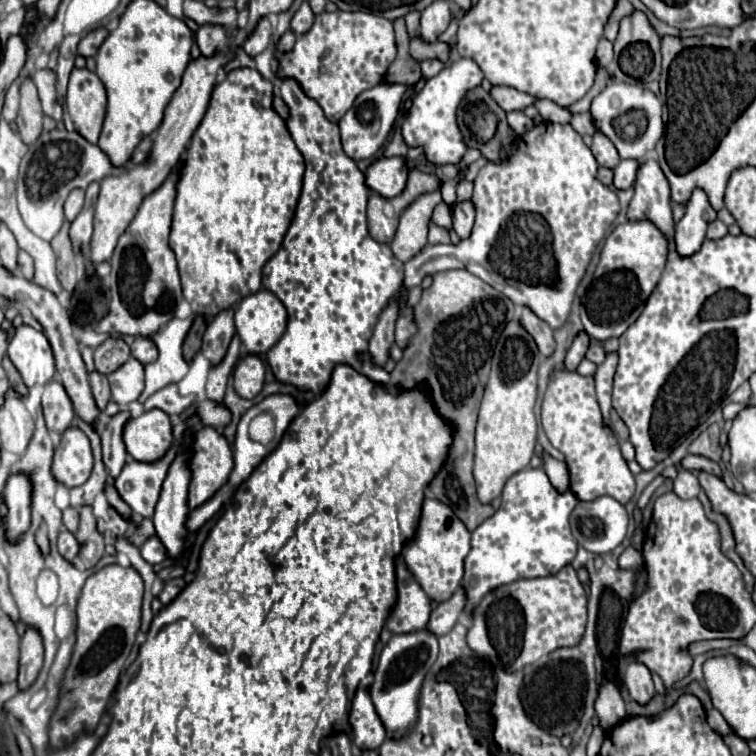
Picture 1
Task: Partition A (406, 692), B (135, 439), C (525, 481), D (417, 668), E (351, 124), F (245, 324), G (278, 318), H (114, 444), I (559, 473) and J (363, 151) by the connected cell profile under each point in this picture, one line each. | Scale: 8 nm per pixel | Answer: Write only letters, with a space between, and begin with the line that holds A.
A D
B
C
E J
F G
H
I

